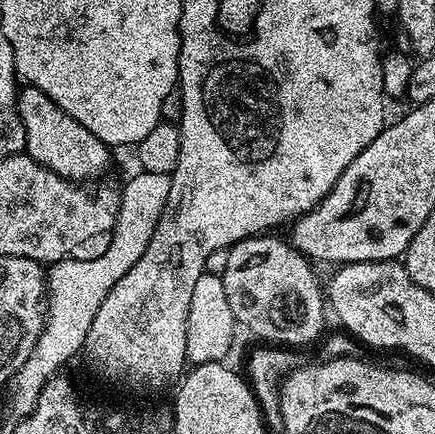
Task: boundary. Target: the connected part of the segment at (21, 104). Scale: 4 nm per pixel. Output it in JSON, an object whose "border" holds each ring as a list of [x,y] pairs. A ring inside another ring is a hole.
{"border":[[[26,86],[18,93],[18,116],[26,135],[25,155],[32,157],[40,166],[50,172],[60,174],[66,180],[75,182],[94,182],[106,172],[110,164],[111,149],[92,130],[80,126],[72,114],[64,114],[44,90]],[[98,176],[98,177],[97,177]]]}

